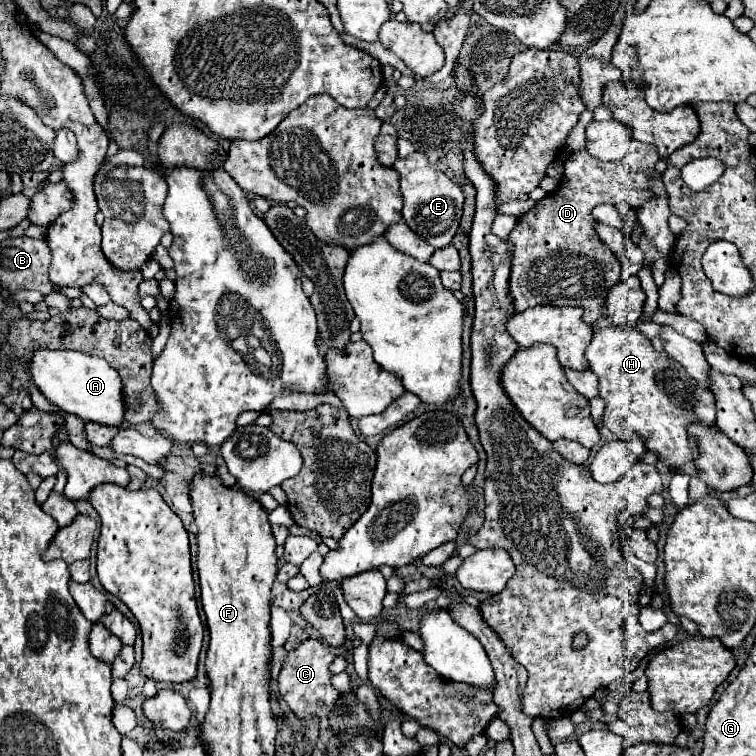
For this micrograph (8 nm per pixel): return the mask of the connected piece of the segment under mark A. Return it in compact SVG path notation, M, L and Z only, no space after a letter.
M37 350L31 360L31 380L43 396L61 410L79 416L81 420L109 424L121 428L125 420L125 396L121 376L99 356L87 356L73 350Z

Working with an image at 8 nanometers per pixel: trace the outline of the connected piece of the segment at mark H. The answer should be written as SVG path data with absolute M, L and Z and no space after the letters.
M605 326L599 332L595 332L585 352L585 358L589 360L589 370L599 380L599 396L605 400L603 424L619 440L629 440L633 434L639 434L645 440L647 450L655 452L657 458L669 468L677 468L697 458L697 450L691 436L687 434L687 426L693 420L699 420L703 426L715 428L715 398L709 390L697 386L697 382L691 376L687 376L687 372L683 372L681 364L671 360L665 352L657 352L651 346L651 340L641 336L637 330L615 326Z

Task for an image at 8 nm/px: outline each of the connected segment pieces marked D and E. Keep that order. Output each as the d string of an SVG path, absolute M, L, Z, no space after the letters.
M639 144L637 150L629 152L619 162L599 162L585 150L569 154L563 164L565 174L561 178L561 188L523 214L507 238L513 252L509 296L517 312L537 304L551 304L583 308L583 320L587 324L603 316L607 292L621 276L615 254L609 252L591 228L591 210L599 204L619 204L627 200L633 188L649 188L649 178L657 174L657 160L659 152L651 144Z
M413 152L407 158L397 158L393 168L399 172L401 194L403 194L403 220L405 224L421 236L433 248L449 246L461 220L463 212L463 192L457 184L451 182L443 172L429 166L423 152Z

